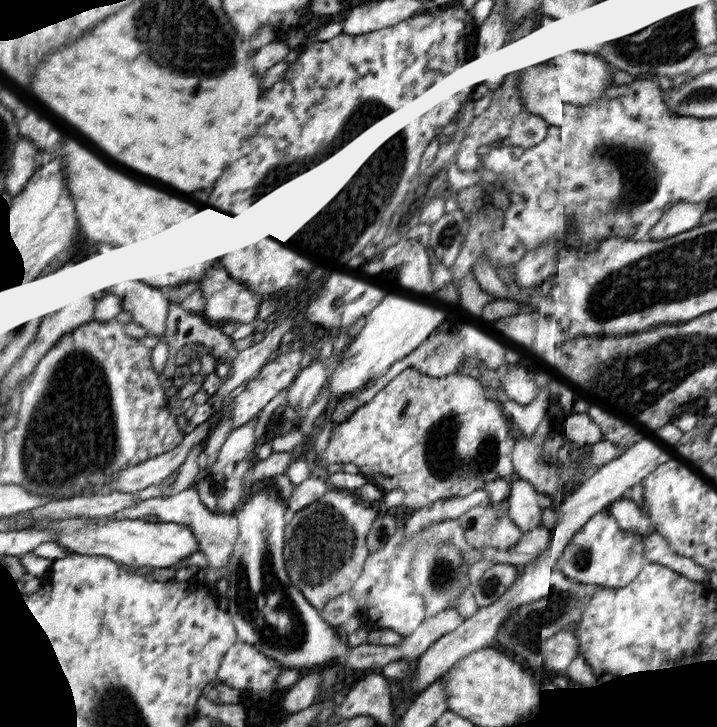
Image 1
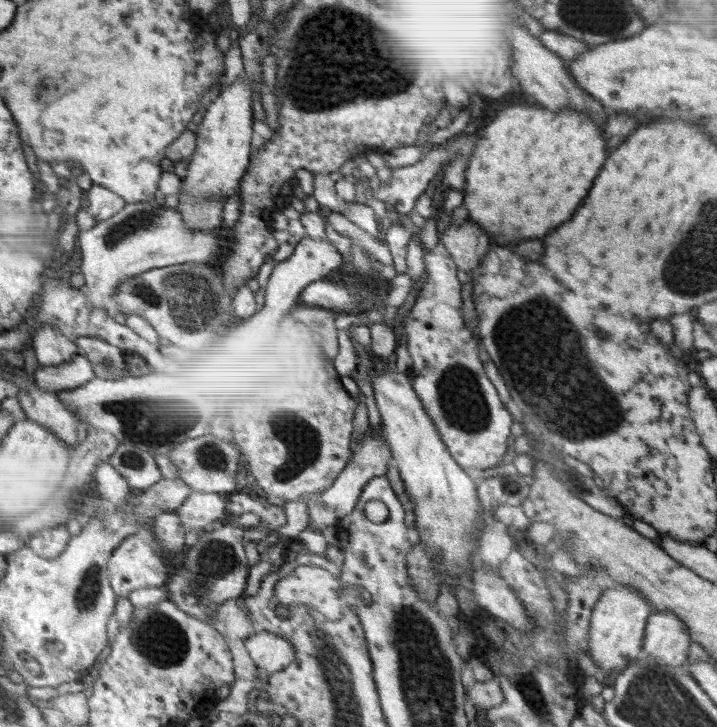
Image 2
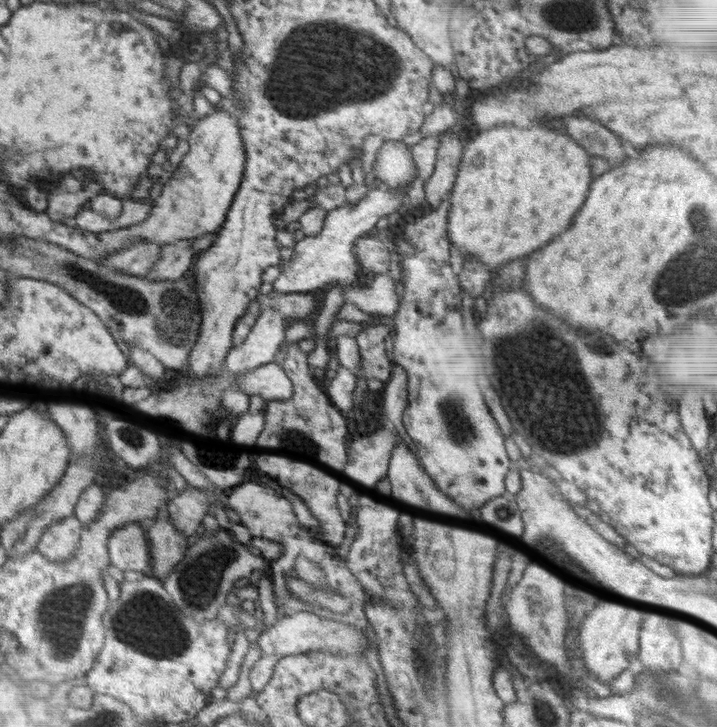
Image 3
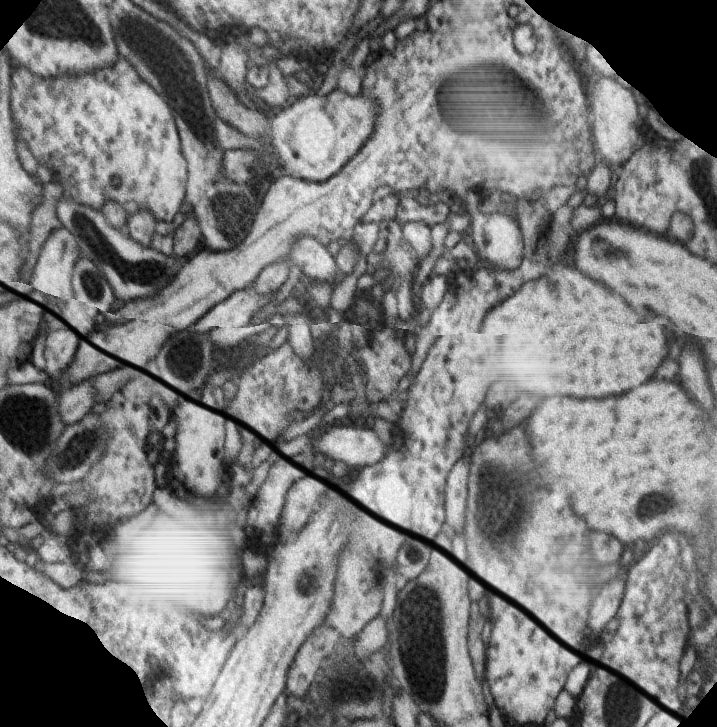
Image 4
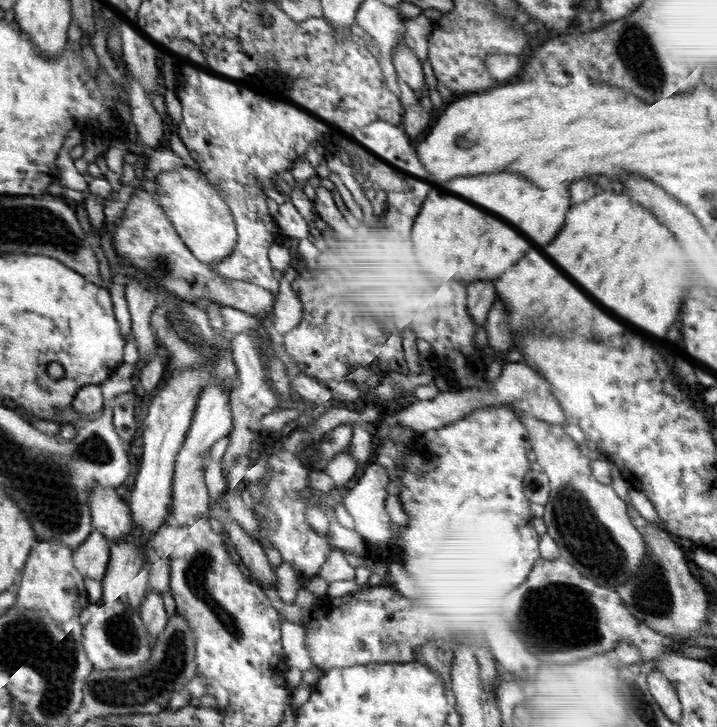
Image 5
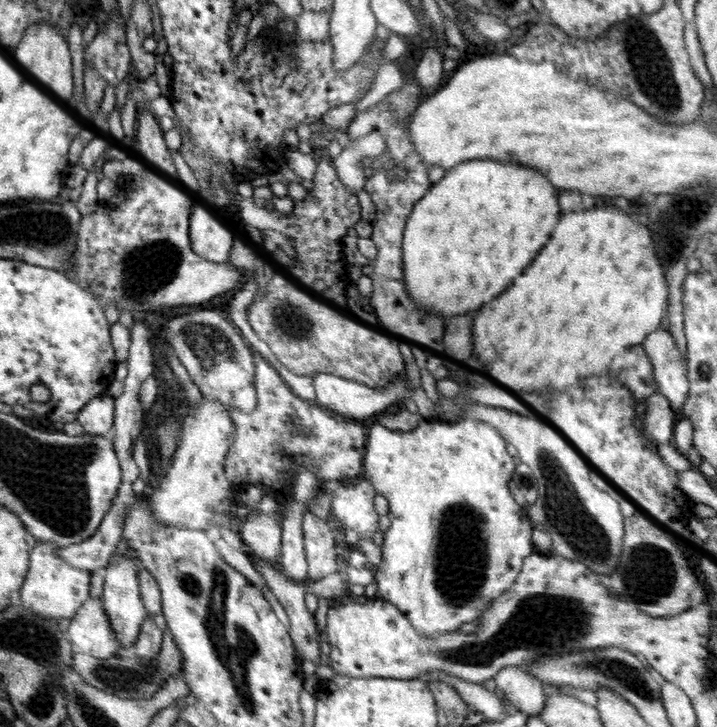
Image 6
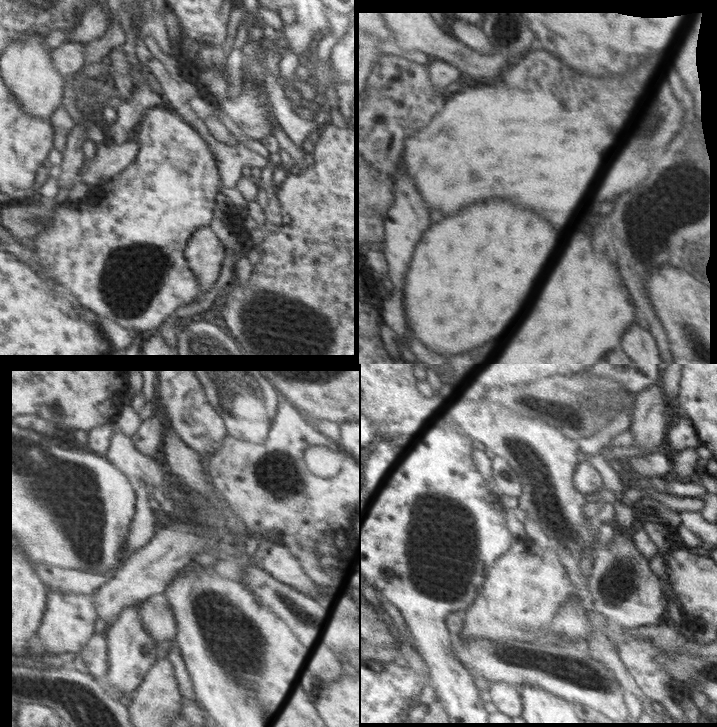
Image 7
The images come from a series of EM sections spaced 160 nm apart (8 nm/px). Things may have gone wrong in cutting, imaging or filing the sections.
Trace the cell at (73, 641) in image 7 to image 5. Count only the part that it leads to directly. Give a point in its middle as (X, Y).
(50, 582)

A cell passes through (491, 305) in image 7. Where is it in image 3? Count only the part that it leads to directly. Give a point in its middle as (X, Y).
(516, 190)

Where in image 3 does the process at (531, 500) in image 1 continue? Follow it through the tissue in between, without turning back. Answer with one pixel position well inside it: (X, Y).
(186, 512)

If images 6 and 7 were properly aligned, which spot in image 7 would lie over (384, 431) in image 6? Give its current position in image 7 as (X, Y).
(389, 448)

